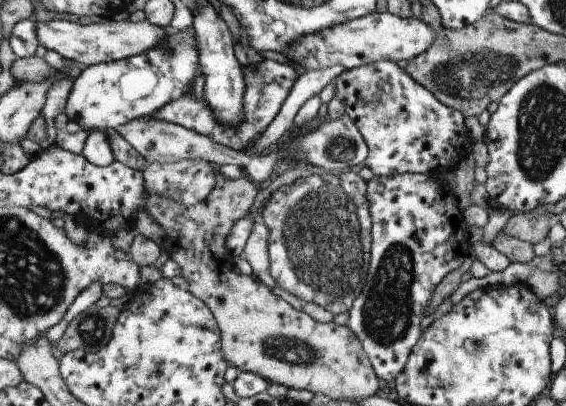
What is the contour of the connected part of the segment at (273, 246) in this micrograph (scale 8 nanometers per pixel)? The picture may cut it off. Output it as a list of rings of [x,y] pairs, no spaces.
[[[349,170],[346,172],[323,171],[323,173],[314,174],[311,177],[299,178],[291,185],[281,185],[275,192],[272,193],[270,199],[265,204],[262,216],[271,230],[269,239],[271,270],[273,276],[278,280],[278,286],[283,288],[285,291],[292,293],[297,298],[306,302],[313,302],[337,316],[337,314],[341,314],[343,312],[349,313],[354,305],[354,302],[358,300],[358,296],[365,288],[368,274],[370,272],[371,251],[374,241],[374,238],[372,237],[374,219],[372,218],[370,211],[368,181],[363,180],[363,178],[359,176],[358,172]]]

